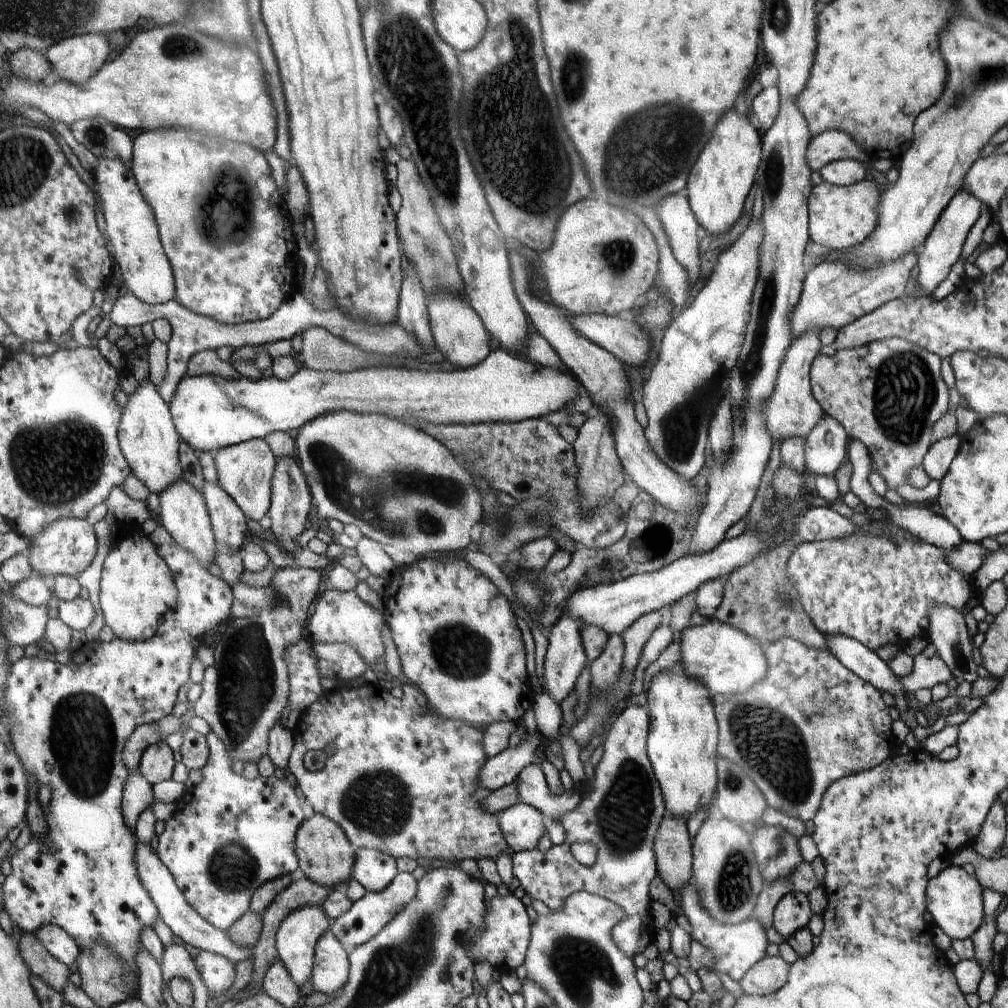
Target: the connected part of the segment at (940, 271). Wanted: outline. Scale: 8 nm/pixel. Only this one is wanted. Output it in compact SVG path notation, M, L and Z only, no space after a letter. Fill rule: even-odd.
M960 189L955 194L954 200L944 209L942 216L936 221L935 228L932 229L930 236L917 253L919 274L916 283L912 282L914 291L910 295L912 298L930 297L939 284L946 279L952 266L956 264L962 254L962 246L964 246L964 240L966 240L970 228L976 224L976 220L980 217L982 204L976 196L972 196L966 190Z

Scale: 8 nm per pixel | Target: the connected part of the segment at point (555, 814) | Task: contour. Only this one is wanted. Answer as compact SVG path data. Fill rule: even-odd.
M536 761L527 766L513 784L516 784L516 788L518 788L520 801L536 807L536 810L543 813L549 826L552 822L558 820L562 814L578 808L582 796L581 790L577 788L565 791L560 796L554 796L548 788L541 766Z

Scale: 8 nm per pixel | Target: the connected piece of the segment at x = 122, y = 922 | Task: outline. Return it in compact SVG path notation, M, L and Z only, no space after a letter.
M159 524L157 529L151 534L152 540L159 546L160 554L164 555L164 560L172 567L172 572L175 574L177 585L180 592L180 606L176 610L170 610L166 615L166 619L162 621L159 632L156 638L148 640L148 642L126 642L126 640L116 639L114 642L102 642L99 638L95 641L90 641L85 644L81 650L72 653L72 660L69 664L62 664L58 660L44 660L40 658L39 653L36 655L34 652L30 655L25 655L20 662L14 663L12 668L12 676L8 678L8 690L6 690L6 702L8 708L12 712L12 730L13 742L15 743L16 750L19 751L20 758L28 769L32 772L32 776L40 782L40 786L50 786L52 788L51 809L47 812L48 822L50 824L50 834L48 838L36 836L32 842L24 848L24 850L17 850L12 857L12 874L6 878L4 884L4 896L6 902L6 909L11 914L13 922L16 926L20 926L25 932L36 933L40 929L40 925L55 925L64 927L79 943L84 950L92 950L98 942L104 946L110 946L114 954L118 954L132 971L139 976L138 958L140 955L140 944L142 944L142 932L146 926L154 927L158 922L160 916L159 906L156 906L152 895L148 892L148 887L144 886L143 878L140 878L140 869L138 866L139 856L139 840L136 837L136 831L132 828L131 823L128 822L127 814L124 814L124 802L126 784L130 780L130 770L124 762L124 750L127 749L130 738L134 736L136 729L148 723L162 721L168 715L171 715L176 708L180 690L189 684L187 698L190 701L196 702L202 693L202 685L200 682L189 681L192 680L192 662L197 657L200 647L204 644L204 639L207 637L208 630L215 630L220 633L227 625L228 621L232 618L232 608L234 607L234 600L236 600L235 590L232 586L224 580L221 576L214 576L202 562L200 558L196 558L192 552L184 550L182 544L178 541L163 524Z

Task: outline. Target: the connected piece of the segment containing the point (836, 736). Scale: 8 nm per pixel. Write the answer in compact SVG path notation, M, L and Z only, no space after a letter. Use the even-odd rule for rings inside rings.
M790 637L780 638L774 642L764 642L760 645L764 649L764 654L767 655L767 676L744 694L715 694L713 696L715 715L719 721L719 755L720 758L728 758L730 762L736 763L736 766L751 776L756 786L763 791L764 798L767 799L767 806L786 814L786 816L800 818L806 822L806 820L812 820L818 816L818 808L822 808L820 800L823 800L822 796L836 780L874 769L886 761L890 752L894 752L892 750L892 742L894 742L892 720L890 720L888 708L882 700L882 694L872 686L872 683L866 682L859 675L848 670L848 667L845 667L835 655L831 654L831 651L816 650L815 647L804 646L804 643Z

